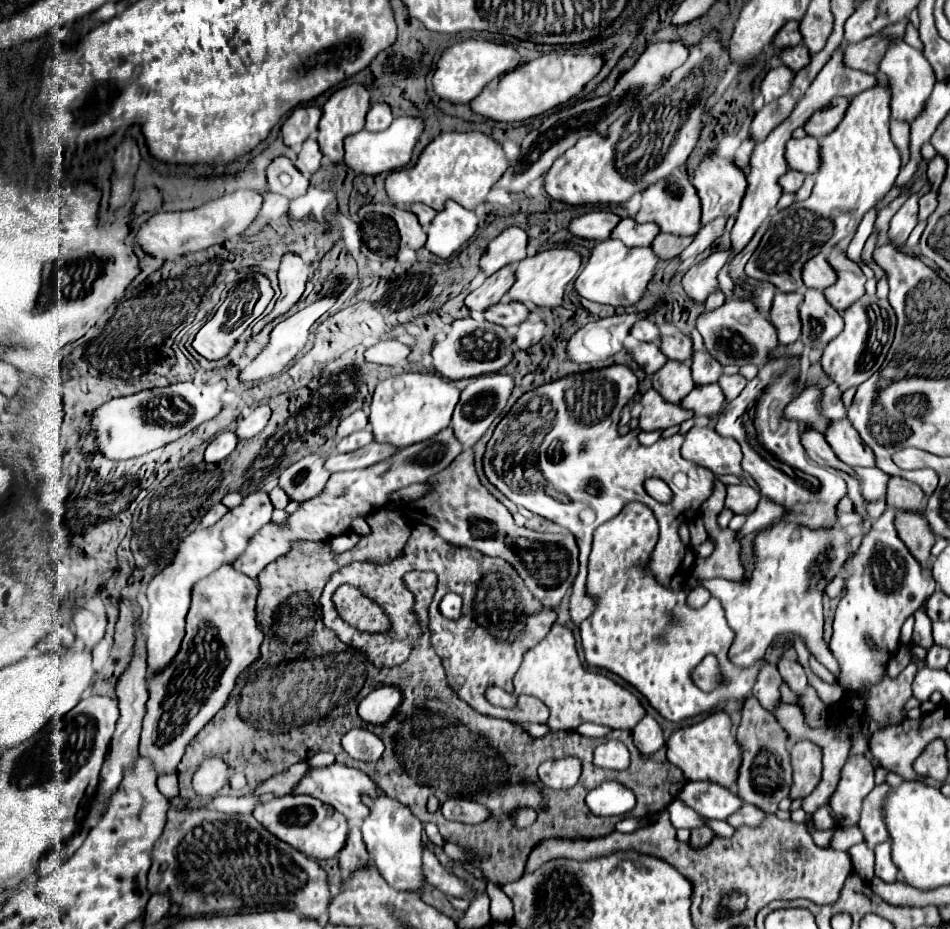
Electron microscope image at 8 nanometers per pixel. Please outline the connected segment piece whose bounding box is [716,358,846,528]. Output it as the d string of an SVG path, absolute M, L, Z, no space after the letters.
M780 358L764 364L764 368L758 370L758 376L746 384L740 396L726 404L724 412L716 420L716 432L720 436L734 438L742 446L742 470L752 474L760 494L786 506L792 512L784 520L808 528L834 526L836 504L846 496L846 482L838 472L810 462L800 442L798 424L782 418L784 406L802 388L802 384L798 384L798 374L800 362L792 358Z

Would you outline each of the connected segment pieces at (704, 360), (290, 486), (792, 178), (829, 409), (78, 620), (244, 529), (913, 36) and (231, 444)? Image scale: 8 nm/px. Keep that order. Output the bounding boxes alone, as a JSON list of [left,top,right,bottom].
[[692,350,722,386],[278,456,330,502],[780,170,804,192],[822,384,846,420],[74,610,106,650],[144,492,272,672],[904,20,922,48],[204,430,236,462]]

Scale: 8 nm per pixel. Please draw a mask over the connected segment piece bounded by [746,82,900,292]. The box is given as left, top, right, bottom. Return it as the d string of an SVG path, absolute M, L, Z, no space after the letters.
M876 82L874 88L868 88L860 92L860 96L854 96L850 100L850 106L846 110L844 120L838 124L834 132L822 138L822 166L816 174L816 184L812 190L812 196L804 202L792 204L786 210L776 212L770 218L768 232L764 234L760 246L754 250L752 258L746 264L746 274L756 280L768 280L772 282L780 292L796 292L804 288L804 282L800 278L802 266L820 252L820 248L830 242L832 246L838 244L842 238L852 238L862 216L876 206L876 200L884 196L894 184L894 178L900 172L900 152L896 152L896 146L890 140L888 132L890 124L890 88L886 82Z

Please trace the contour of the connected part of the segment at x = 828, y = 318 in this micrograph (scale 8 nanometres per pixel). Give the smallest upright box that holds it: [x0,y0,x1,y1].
[800,288,842,350]

